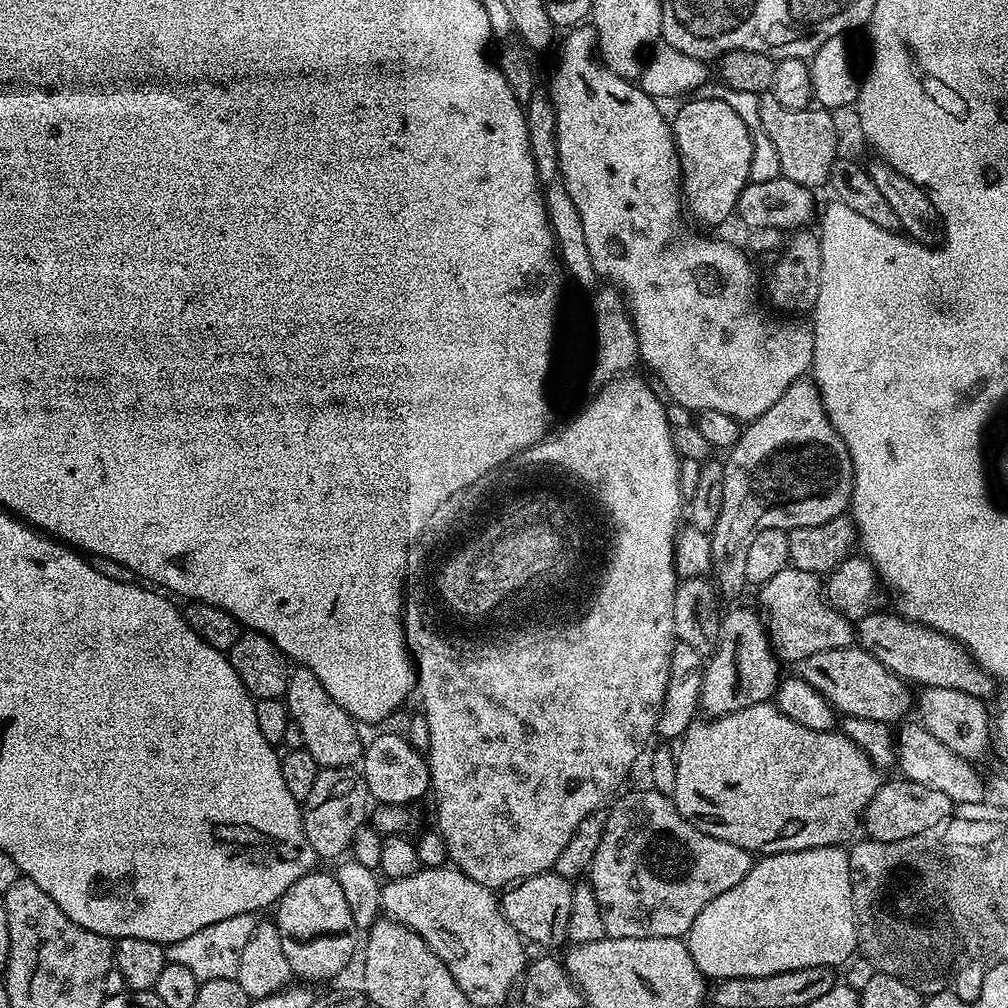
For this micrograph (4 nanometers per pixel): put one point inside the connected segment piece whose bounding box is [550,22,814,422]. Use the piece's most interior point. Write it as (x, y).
(694, 301)

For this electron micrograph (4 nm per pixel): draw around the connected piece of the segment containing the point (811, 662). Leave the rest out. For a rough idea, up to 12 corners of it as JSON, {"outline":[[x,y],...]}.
{"outline":[[859,646],[798,664],[837,713],[891,725],[914,692]]}

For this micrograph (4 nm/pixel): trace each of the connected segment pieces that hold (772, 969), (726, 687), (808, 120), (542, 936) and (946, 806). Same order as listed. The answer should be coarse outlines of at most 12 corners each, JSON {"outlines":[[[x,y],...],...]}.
{"outlines":[[[848,852],[761,855],[694,918],[716,982],[858,948]],[[723,613],[704,665],[709,717],[769,703],[782,671],[761,613]],[[760,96],[761,126],[780,175],[813,190],[829,183],[833,113]],[[549,870],[499,897],[540,950],[568,940],[573,881]],[[913,780],[881,783],[862,817],[869,840],[939,829],[954,805]]]}

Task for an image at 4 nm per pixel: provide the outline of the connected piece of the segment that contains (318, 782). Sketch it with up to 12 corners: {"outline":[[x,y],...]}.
{"outline":[[321,768],[302,801],[317,857],[345,855],[370,797],[352,768]]}

